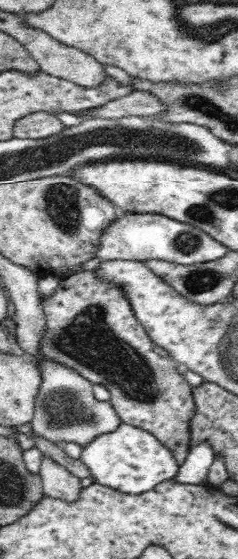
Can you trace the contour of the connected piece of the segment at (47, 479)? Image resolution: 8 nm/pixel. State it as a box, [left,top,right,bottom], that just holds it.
[40,454,82,502]

